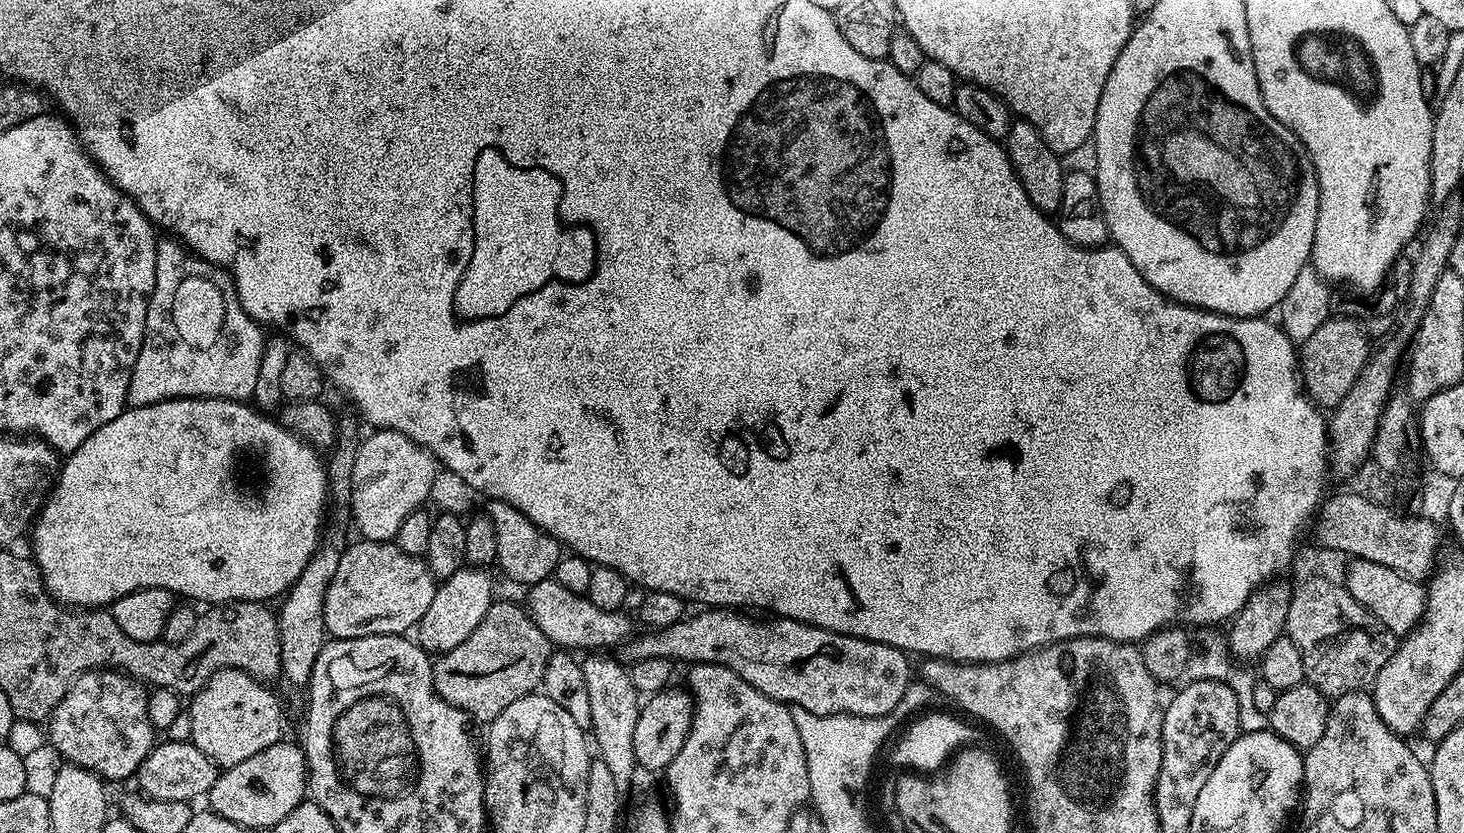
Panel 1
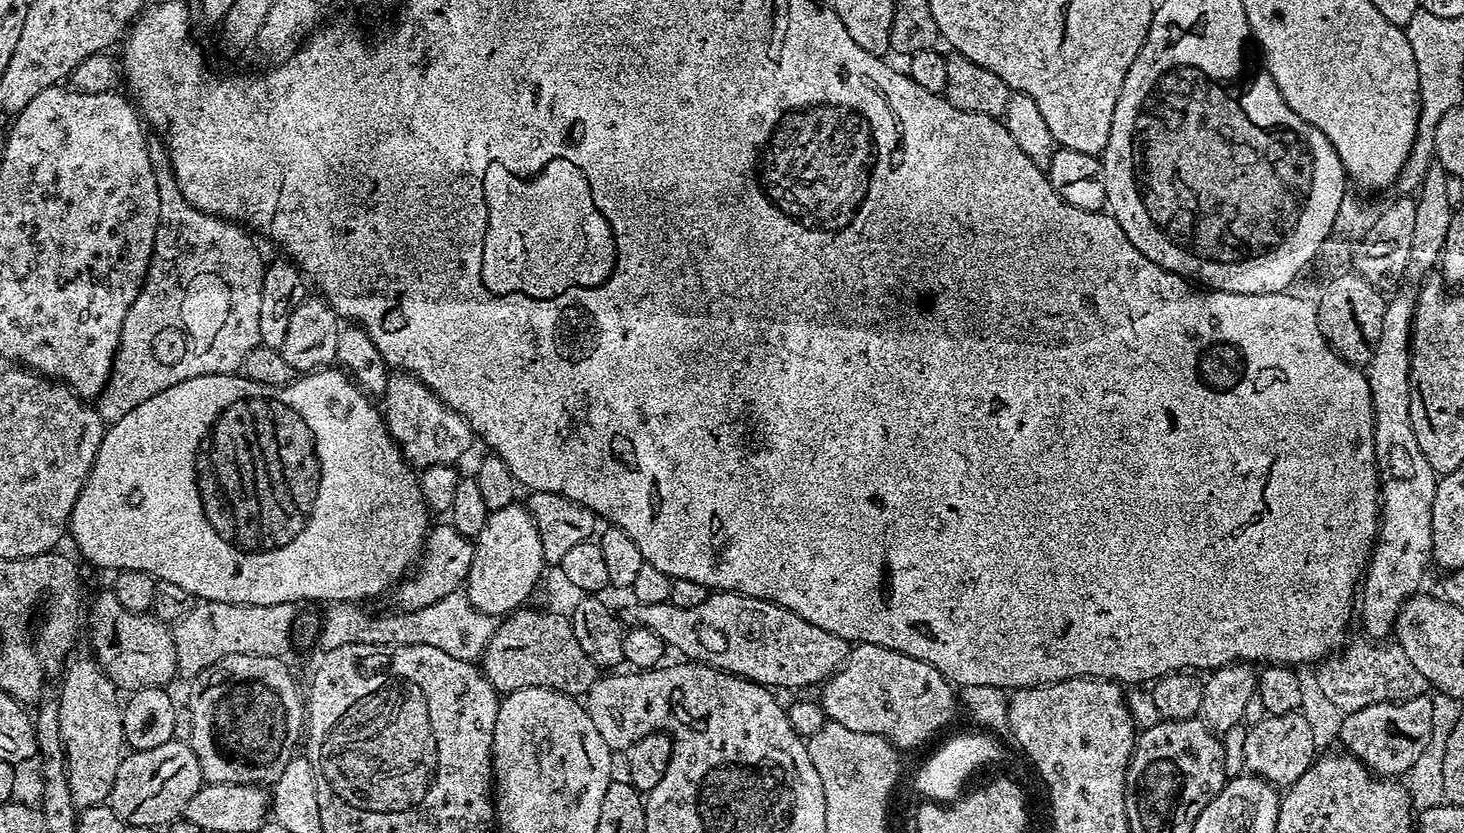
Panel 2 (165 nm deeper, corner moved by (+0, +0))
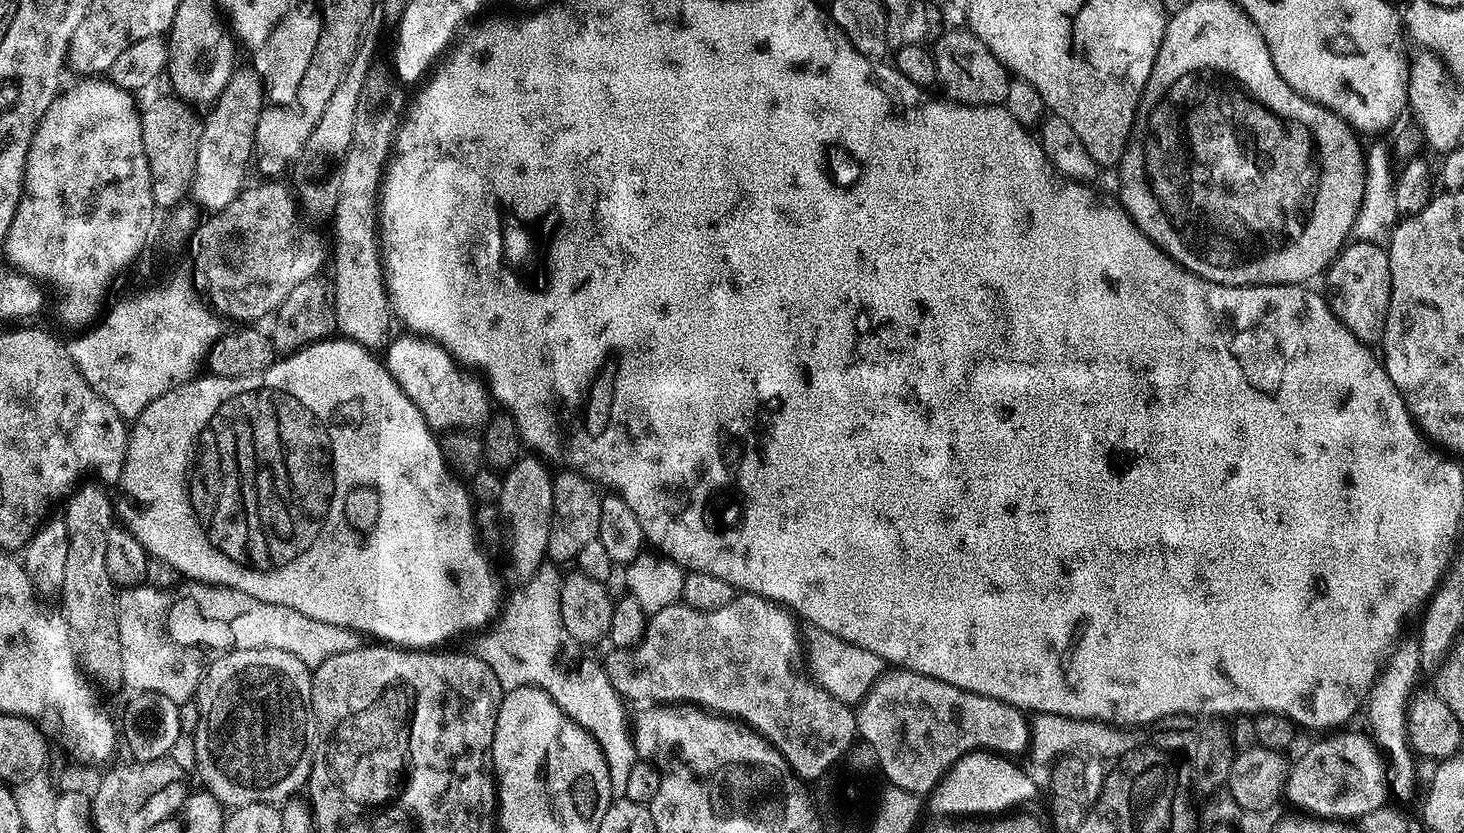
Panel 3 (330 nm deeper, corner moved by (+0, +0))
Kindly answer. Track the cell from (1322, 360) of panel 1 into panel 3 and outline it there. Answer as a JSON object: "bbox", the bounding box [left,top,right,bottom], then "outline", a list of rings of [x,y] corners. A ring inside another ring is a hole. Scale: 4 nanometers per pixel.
{"bbox":[1326,240,1390,345],"outline":[[[1365,240],[1345,243],[1340,255],[1328,265],[1328,292],[1326,299],[1332,315],[1344,331],[1354,334],[1364,344],[1379,345],[1384,337],[1386,310],[1390,306],[1390,258],[1384,244],[1371,244]]]}

